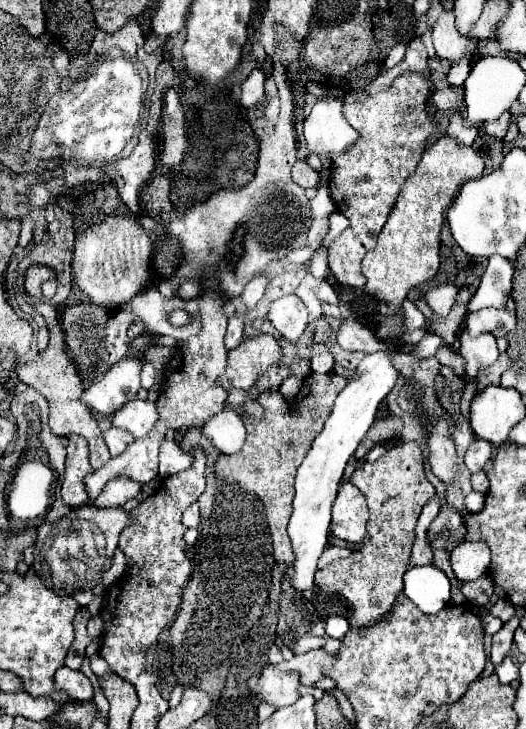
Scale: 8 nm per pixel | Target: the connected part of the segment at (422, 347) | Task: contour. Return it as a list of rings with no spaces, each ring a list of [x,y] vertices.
[[[427,332],[425,338],[415,346],[413,354],[419,356],[419,358],[429,358],[429,356],[435,356],[435,352],[437,352],[441,346],[445,346],[445,340],[443,340],[441,336],[433,334],[433,332]]]

